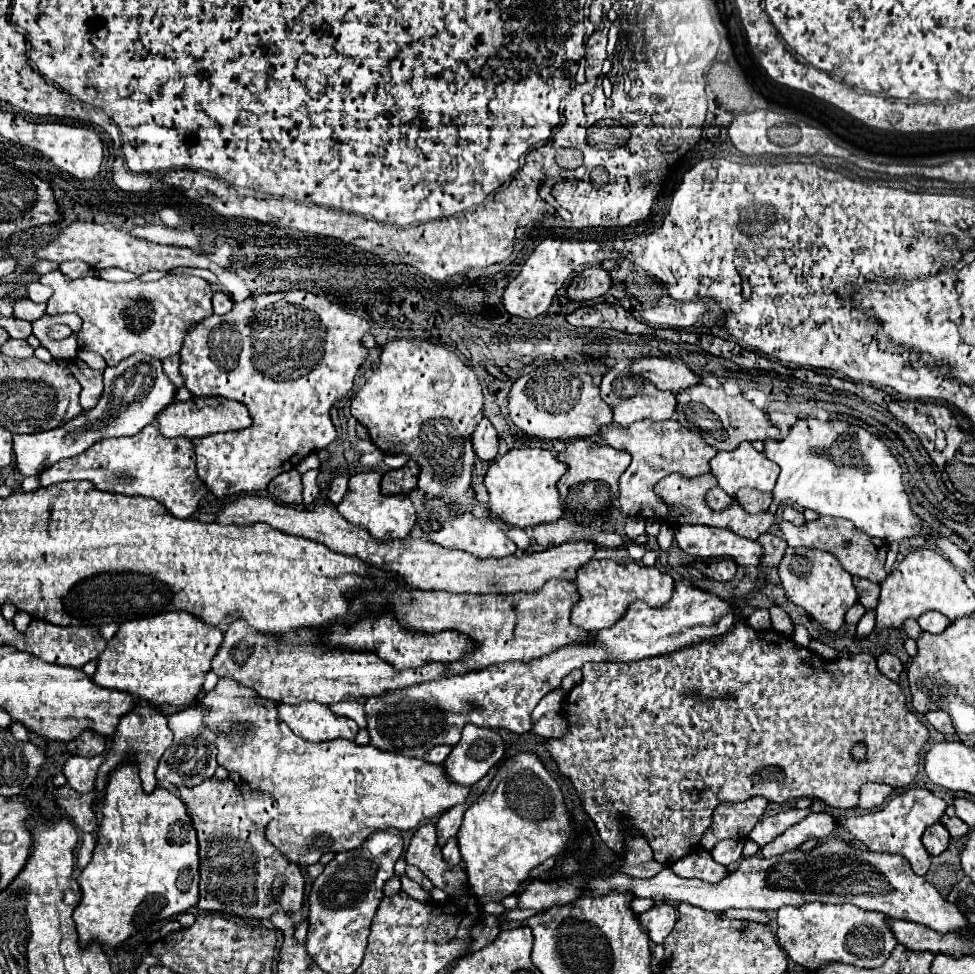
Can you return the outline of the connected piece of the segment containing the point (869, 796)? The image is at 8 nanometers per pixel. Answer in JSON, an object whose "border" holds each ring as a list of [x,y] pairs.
{"border":[[[866,783],[860,789],[860,803],[858,803],[858,807],[862,807],[862,809],[880,807],[888,799],[888,795],[892,791],[894,789],[888,787],[888,785],[884,785],[884,783]]]}

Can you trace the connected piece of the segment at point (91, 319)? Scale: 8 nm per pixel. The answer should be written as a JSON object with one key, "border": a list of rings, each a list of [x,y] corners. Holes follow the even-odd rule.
{"border":[[[56,269],[48,275],[42,275],[40,283],[54,289],[54,295],[48,299],[48,311],[46,313],[48,315],[60,315],[60,313],[74,311],[76,315],[80,315],[82,317],[82,329],[78,331],[78,347],[102,355],[110,367],[118,365],[122,359],[126,359],[128,355],[134,355],[134,353],[146,353],[146,355],[152,355],[160,361],[166,359],[168,355],[178,353],[188,327],[192,327],[194,323],[212,315],[212,289],[210,289],[210,285],[204,279],[190,277],[190,275],[164,275],[162,279],[154,281],[154,283],[142,283],[138,279],[130,281],[130,283],[110,283],[110,281],[100,279],[100,277],[84,277],[84,279],[72,281],[72,279],[66,279]],[[140,299],[144,299],[146,305],[136,303]],[[134,319],[152,321],[152,323],[146,327],[134,329],[130,325],[130,321],[134,321]]]}

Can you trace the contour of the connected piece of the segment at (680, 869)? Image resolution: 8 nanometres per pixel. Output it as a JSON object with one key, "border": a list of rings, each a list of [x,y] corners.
{"border":[[[696,849],[684,859],[678,859],[672,865],[672,871],[678,877],[696,877],[702,881],[722,881],[726,877],[726,867],[716,863],[704,849]]]}

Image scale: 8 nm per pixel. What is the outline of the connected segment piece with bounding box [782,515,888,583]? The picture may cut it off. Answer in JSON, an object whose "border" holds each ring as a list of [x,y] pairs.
{"border":[[[820,515],[818,519],[806,521],[800,527],[796,527],[788,521],[782,521],[782,531],[784,531],[784,541],[790,547],[814,547],[814,549],[828,551],[828,553],[836,555],[840,565],[854,577],[864,577],[874,583],[880,583],[886,577],[884,561],[886,561],[888,545],[882,539],[872,539],[872,537],[864,535],[862,531],[856,531],[856,527],[852,527],[852,523],[848,523],[844,519],[832,519],[832,517]]]}

